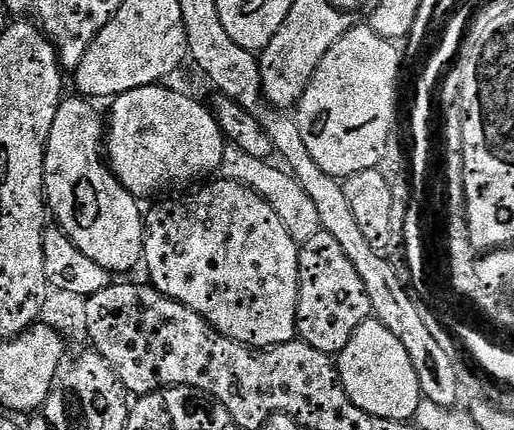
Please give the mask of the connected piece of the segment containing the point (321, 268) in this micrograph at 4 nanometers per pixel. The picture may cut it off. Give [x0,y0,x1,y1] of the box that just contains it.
[298,230,371,327]

